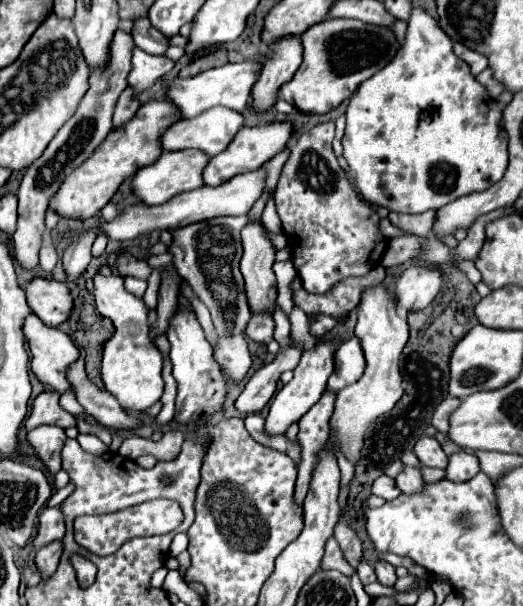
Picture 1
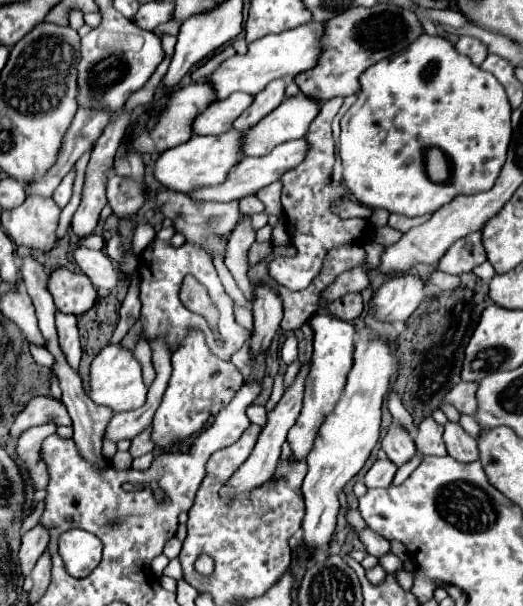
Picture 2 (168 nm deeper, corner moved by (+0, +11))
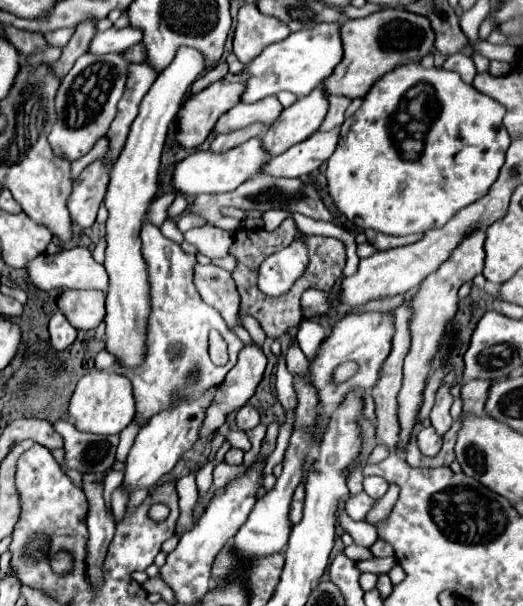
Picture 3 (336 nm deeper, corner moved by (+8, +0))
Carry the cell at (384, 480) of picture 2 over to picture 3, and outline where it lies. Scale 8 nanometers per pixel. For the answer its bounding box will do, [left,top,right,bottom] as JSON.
[363,476,389,500]

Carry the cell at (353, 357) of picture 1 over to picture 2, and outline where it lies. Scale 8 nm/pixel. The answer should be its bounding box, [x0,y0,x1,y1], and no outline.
[287,313,355,461]

